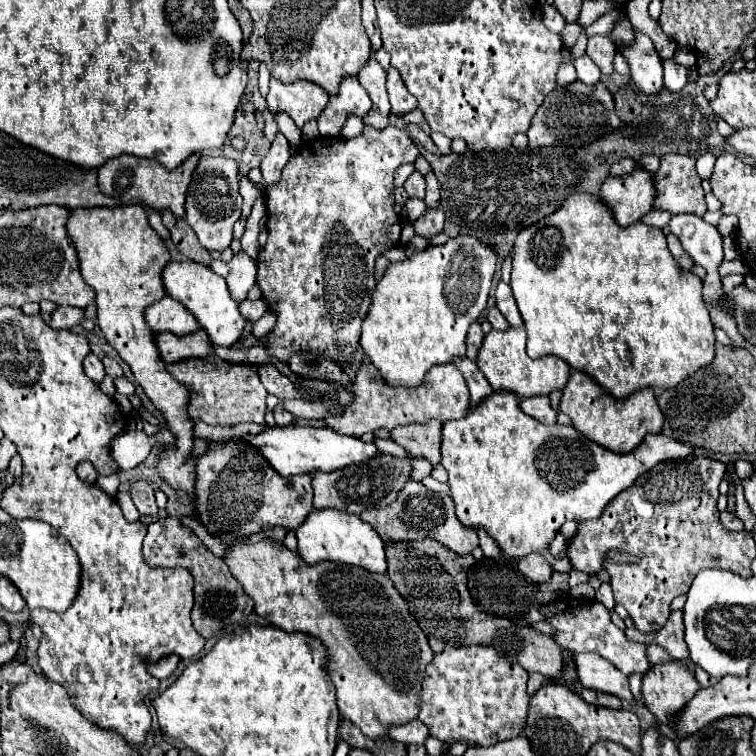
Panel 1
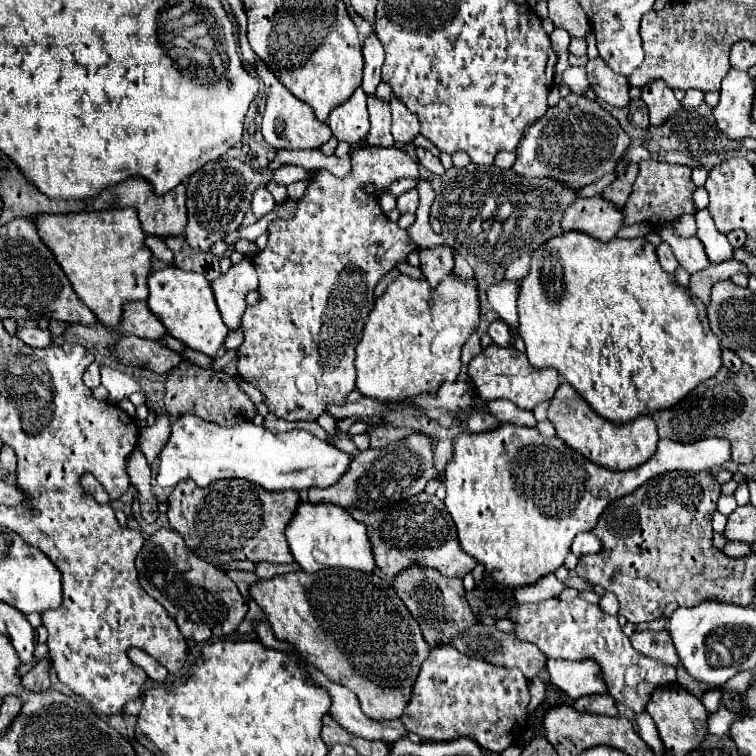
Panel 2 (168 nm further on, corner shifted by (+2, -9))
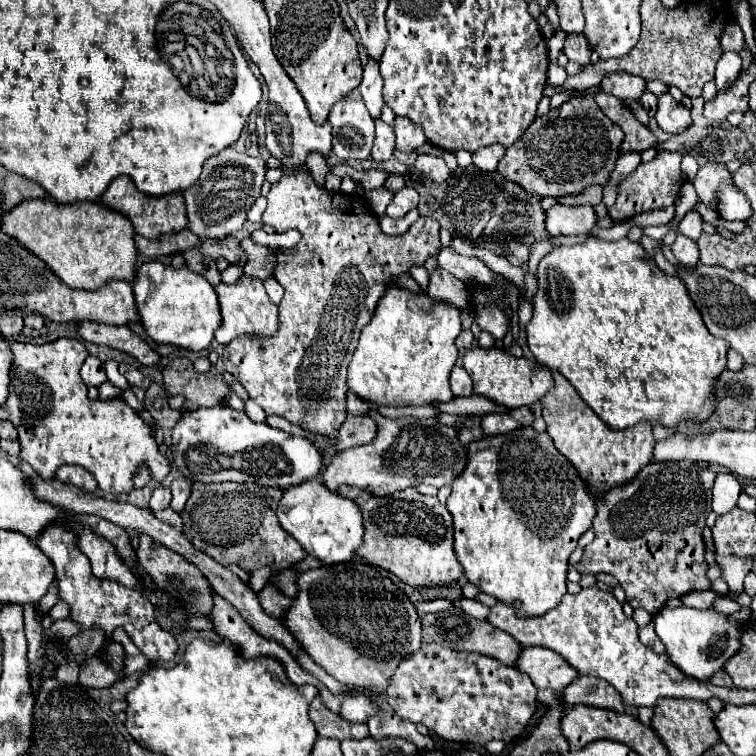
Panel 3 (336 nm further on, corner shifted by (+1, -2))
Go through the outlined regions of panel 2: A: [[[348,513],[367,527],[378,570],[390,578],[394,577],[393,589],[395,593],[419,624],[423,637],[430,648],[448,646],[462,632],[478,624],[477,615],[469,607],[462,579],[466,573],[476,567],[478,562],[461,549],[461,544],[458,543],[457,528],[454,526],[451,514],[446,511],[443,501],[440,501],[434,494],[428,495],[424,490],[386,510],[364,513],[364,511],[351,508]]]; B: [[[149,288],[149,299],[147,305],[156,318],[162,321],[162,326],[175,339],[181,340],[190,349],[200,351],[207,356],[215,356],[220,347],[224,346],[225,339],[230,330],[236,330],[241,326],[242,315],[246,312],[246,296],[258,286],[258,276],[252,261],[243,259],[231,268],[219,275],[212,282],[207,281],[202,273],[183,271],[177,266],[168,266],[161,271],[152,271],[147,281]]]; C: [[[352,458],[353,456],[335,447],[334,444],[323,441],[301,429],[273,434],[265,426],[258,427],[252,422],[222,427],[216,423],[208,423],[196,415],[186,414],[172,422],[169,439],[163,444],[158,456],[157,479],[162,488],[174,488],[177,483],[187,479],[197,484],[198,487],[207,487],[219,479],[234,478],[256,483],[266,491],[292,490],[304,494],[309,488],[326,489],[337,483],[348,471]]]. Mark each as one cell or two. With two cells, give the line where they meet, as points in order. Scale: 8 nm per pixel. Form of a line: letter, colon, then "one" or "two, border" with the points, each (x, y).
A: two, border (394, 577), (408, 566), (417, 564), (432, 566), (449, 577), (461, 578)
B: two, border (210, 282), (213, 298), (222, 321), (230, 329)
C: one

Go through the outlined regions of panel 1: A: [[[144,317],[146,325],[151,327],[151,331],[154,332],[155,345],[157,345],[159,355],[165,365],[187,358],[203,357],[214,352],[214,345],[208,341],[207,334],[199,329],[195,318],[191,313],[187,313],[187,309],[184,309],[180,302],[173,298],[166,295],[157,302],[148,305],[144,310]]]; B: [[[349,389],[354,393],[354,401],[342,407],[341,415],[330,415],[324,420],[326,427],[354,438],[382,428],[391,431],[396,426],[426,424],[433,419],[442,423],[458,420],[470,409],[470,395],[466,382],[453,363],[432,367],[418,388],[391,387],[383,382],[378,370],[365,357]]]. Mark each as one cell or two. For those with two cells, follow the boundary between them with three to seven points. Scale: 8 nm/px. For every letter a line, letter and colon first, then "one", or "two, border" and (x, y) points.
A: two, border (198, 329), (185, 335), (177, 335), (166, 331), (154, 333)
B: one

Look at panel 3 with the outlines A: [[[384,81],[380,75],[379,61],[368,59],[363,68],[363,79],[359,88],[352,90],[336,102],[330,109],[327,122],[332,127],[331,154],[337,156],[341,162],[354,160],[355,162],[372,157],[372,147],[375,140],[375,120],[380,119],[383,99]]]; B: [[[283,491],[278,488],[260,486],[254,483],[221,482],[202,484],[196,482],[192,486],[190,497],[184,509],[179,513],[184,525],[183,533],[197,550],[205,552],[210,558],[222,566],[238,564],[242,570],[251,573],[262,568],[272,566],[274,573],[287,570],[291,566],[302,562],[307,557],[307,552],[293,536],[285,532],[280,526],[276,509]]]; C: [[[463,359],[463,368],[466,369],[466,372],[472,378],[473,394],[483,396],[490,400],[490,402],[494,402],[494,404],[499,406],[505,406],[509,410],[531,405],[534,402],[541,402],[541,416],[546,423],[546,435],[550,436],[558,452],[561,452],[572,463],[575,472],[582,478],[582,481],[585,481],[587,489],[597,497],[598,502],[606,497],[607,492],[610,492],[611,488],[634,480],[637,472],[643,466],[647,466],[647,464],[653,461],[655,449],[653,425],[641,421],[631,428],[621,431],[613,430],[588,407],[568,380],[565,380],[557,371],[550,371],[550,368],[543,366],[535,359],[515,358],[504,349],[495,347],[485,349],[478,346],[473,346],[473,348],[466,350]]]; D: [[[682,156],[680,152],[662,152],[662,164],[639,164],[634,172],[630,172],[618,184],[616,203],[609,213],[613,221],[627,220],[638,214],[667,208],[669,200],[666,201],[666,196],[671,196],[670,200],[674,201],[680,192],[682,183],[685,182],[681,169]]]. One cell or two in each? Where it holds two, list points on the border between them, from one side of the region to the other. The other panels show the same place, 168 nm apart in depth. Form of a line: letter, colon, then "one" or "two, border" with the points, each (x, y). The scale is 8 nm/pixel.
A: two, border (359, 88), (358, 90), (366, 111), (374, 121)
B: one
C: two, border (553, 371), (554, 383), (541, 398), (541, 401)
D: one

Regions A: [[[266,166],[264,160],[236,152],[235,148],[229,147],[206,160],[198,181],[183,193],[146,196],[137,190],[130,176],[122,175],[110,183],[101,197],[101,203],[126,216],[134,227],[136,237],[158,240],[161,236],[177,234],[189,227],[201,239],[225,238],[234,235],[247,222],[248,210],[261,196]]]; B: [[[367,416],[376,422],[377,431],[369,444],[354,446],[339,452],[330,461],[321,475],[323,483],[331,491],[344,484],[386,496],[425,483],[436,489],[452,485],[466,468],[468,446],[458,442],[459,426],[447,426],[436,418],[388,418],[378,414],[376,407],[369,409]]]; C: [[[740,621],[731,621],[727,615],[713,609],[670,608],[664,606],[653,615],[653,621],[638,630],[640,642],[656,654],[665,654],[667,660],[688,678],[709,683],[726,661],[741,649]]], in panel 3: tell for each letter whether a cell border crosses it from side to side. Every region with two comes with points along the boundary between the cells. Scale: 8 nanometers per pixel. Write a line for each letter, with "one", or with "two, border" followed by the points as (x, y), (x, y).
A: two, border (183, 193), (182, 196), (189, 226)
B: one
C: two, border (653, 621), (655, 633), (663, 645), (665, 653)

